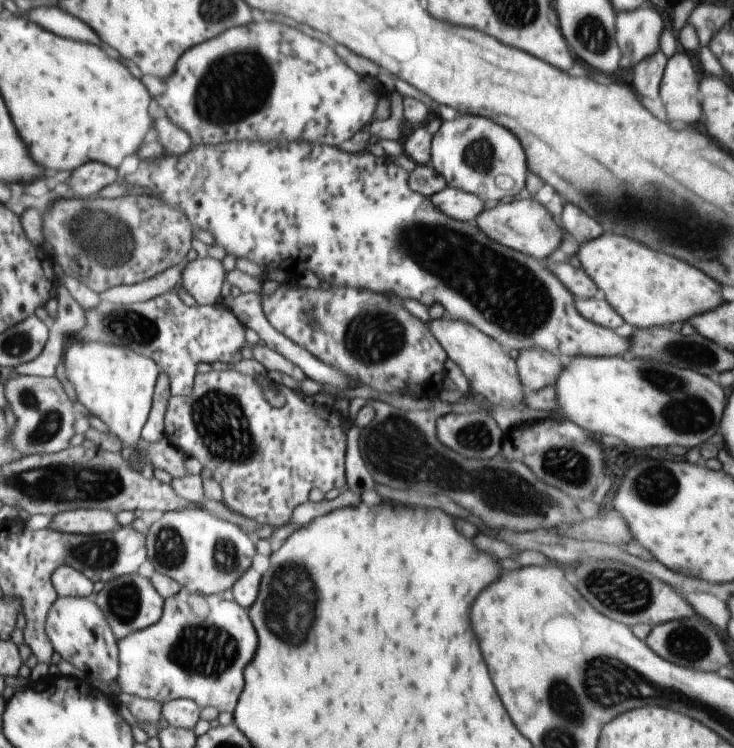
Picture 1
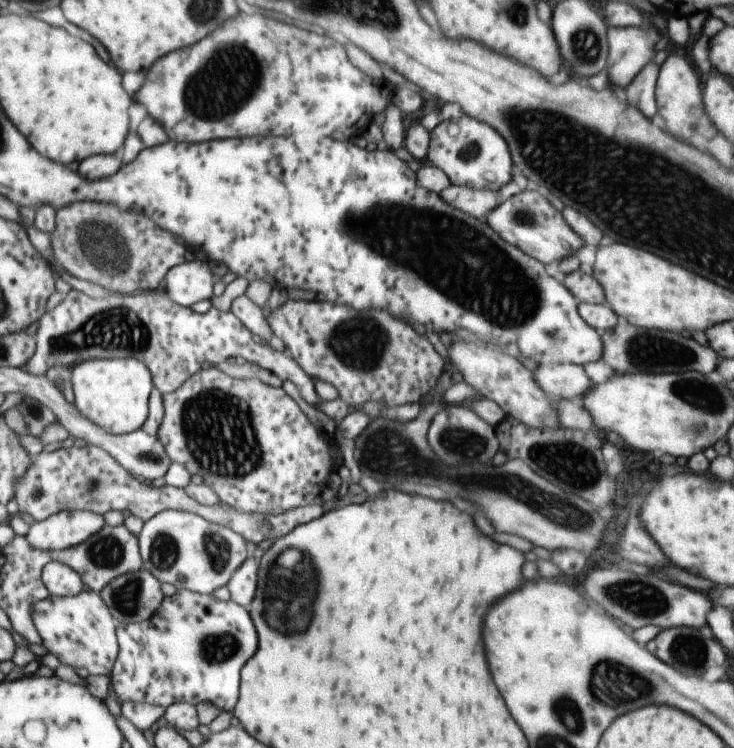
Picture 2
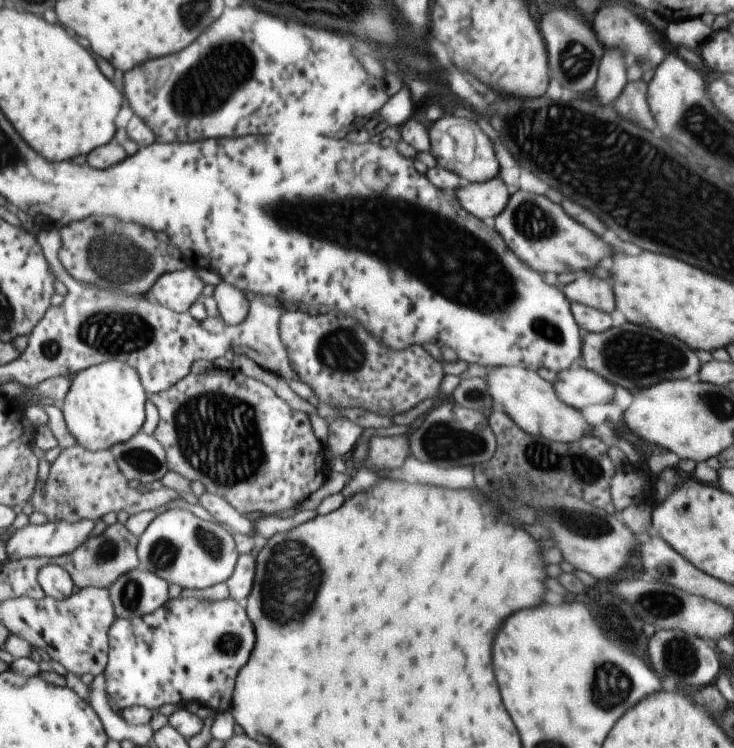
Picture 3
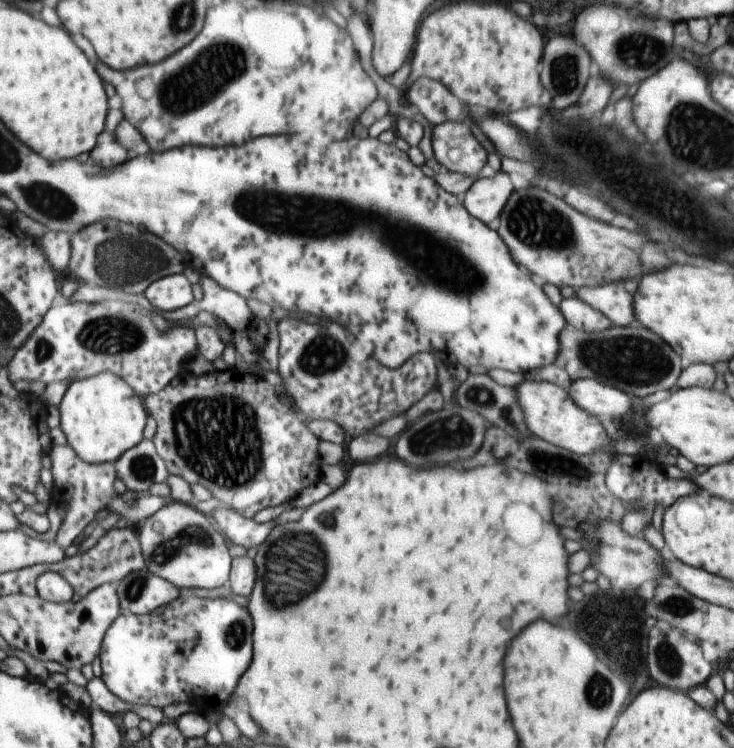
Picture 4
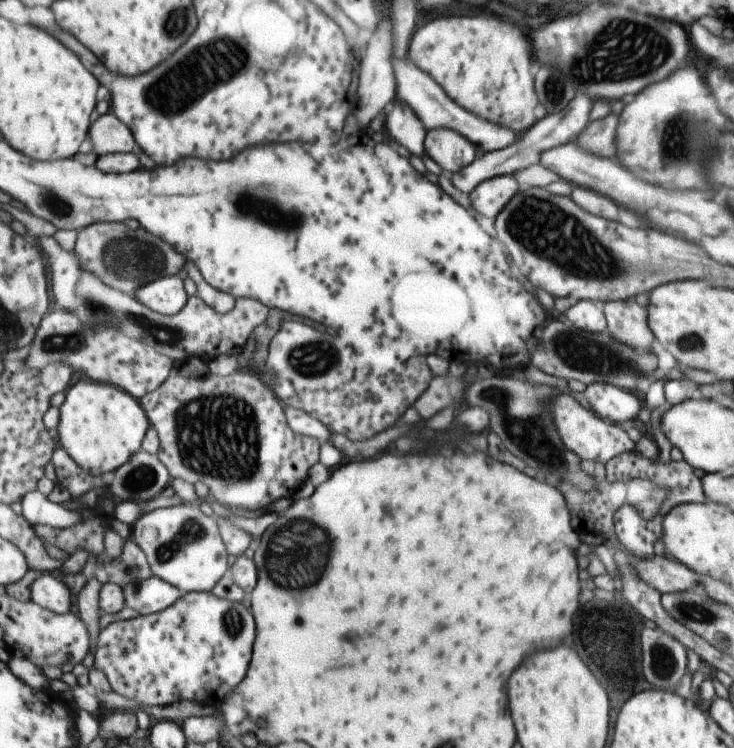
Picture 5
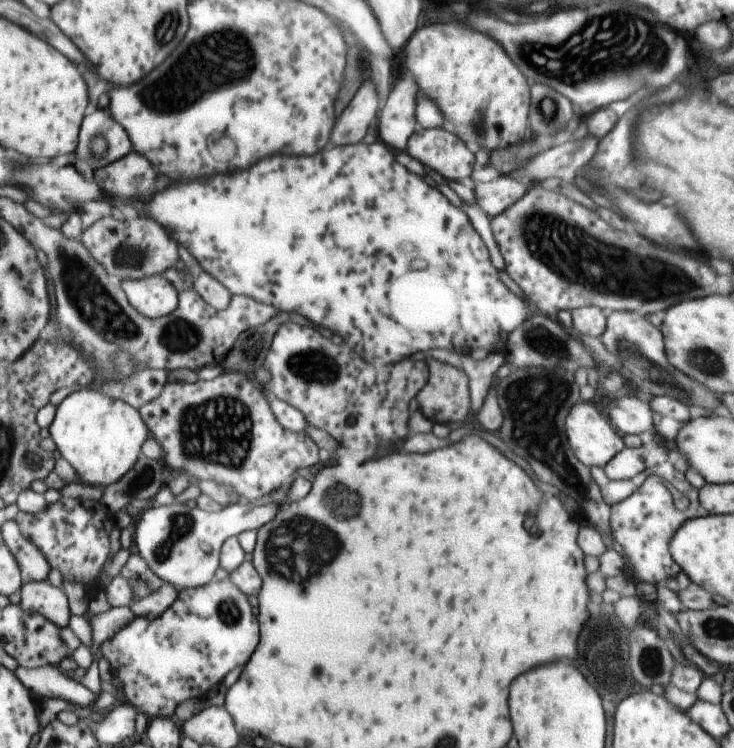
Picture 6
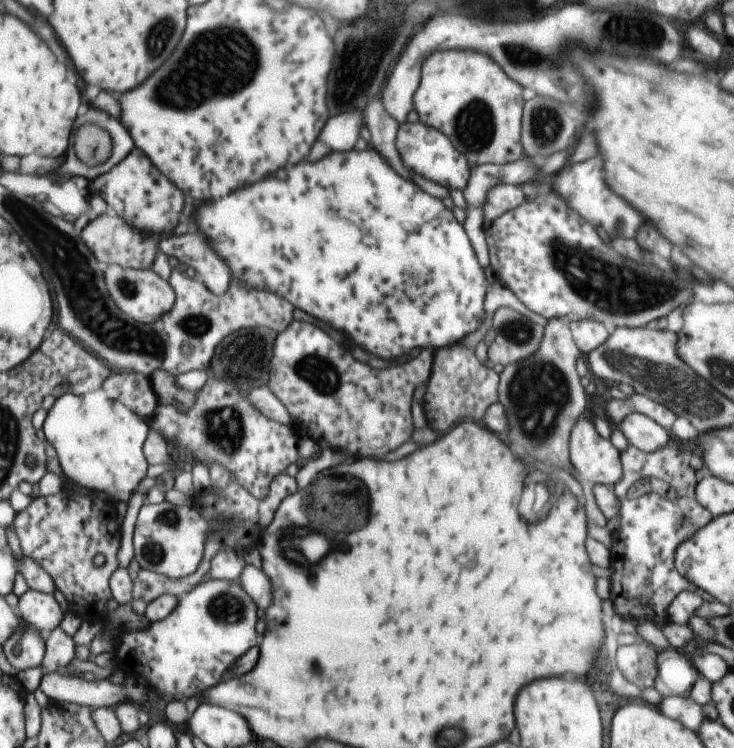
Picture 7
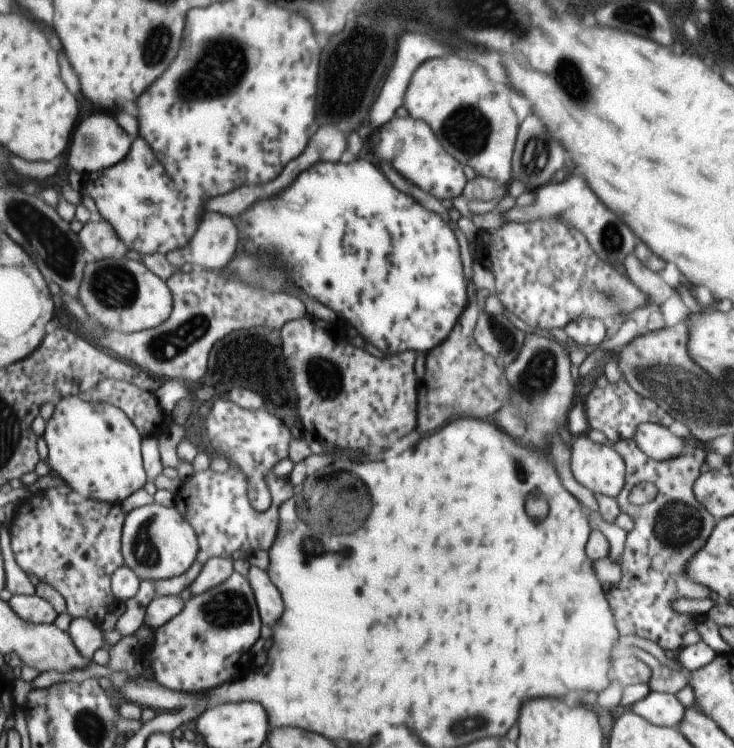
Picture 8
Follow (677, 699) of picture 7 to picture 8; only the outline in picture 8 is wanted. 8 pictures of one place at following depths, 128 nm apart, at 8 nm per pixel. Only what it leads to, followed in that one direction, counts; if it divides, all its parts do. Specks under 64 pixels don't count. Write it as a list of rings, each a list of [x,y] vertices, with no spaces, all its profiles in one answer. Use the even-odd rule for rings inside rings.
[[[649,691],[644,698],[631,704],[630,710],[653,726],[677,727],[685,707],[673,693]]]

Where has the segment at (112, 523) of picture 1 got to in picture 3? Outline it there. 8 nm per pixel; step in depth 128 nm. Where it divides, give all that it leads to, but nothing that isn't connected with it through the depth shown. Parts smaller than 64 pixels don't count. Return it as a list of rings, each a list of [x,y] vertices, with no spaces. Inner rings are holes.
[[[66,520],[47,521],[45,524],[28,524],[16,529],[4,545],[4,552],[9,560],[25,560],[25,558],[55,558],[67,556],[75,552],[82,544],[87,542],[91,536],[95,524],[91,520],[77,520],[69,522]]]

